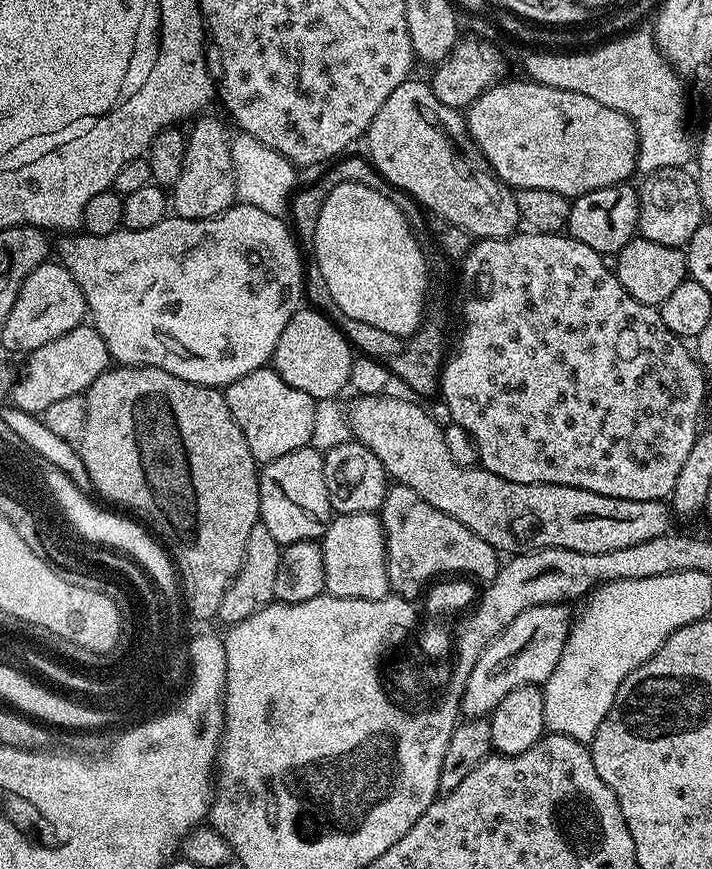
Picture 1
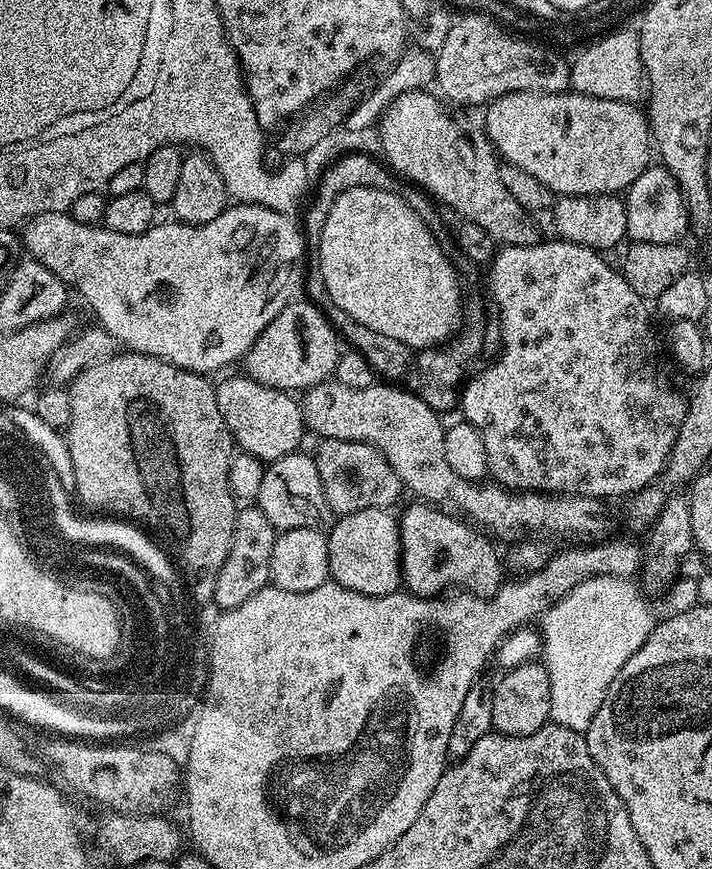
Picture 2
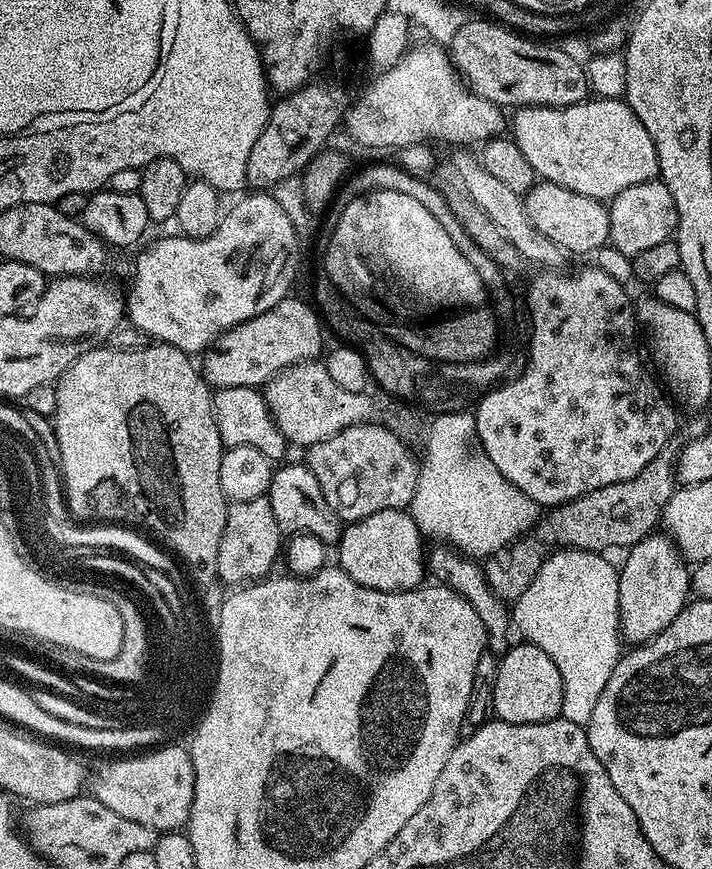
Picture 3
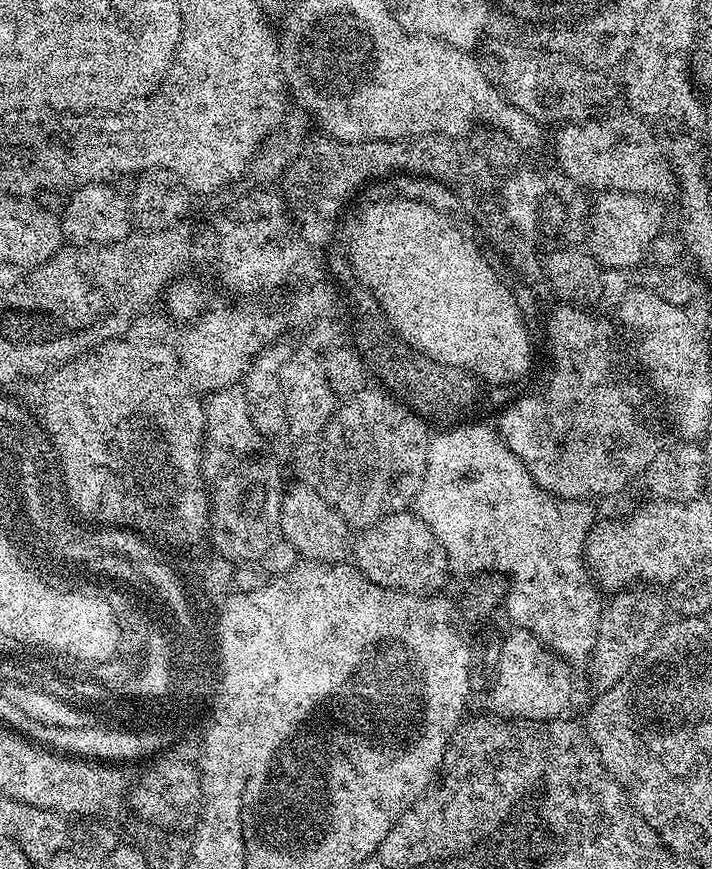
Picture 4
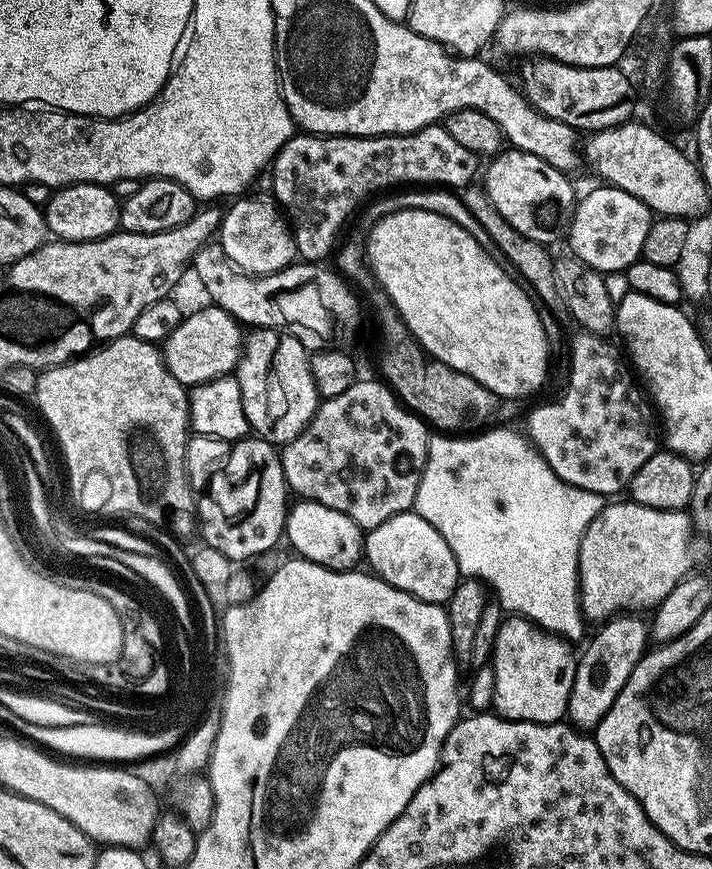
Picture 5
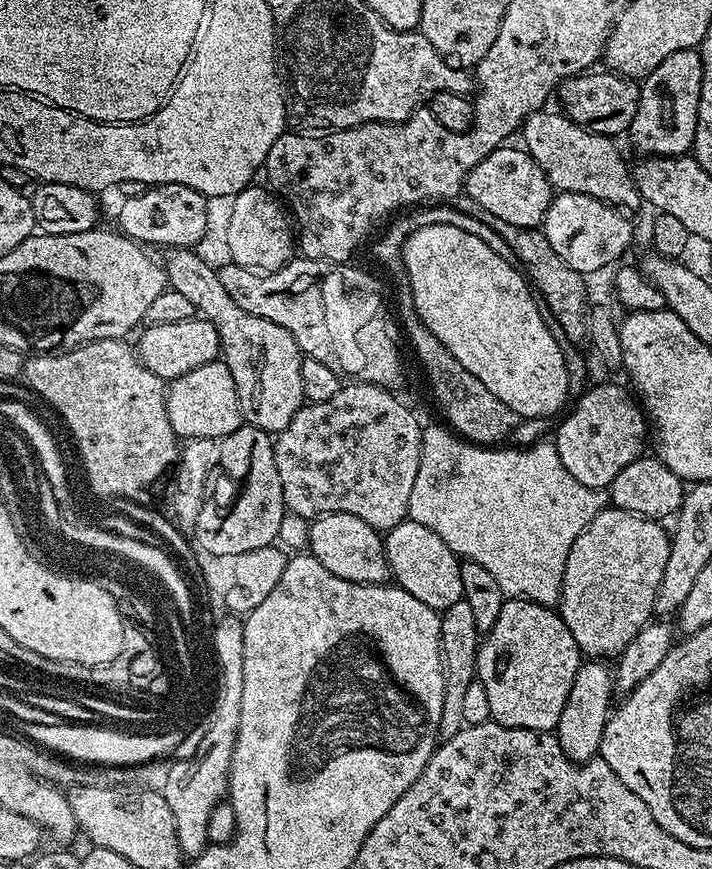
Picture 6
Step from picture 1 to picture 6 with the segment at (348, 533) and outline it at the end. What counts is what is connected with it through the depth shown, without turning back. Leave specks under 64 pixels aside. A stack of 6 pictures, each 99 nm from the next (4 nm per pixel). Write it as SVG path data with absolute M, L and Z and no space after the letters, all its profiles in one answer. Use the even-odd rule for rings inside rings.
M406 519L386 533L384 549L391 579L402 590L414 594L418 602L426 602L426 606L443 610L464 599L458 557L450 550L450 546L446 546L446 542L442 542L442 538L438 538L438 534L434 534L434 530Z

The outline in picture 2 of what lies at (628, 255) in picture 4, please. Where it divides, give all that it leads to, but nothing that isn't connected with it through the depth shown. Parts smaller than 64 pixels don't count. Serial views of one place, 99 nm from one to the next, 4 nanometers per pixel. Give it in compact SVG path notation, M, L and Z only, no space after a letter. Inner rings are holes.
M650 166L626 190L627 239L632 242L662 242L674 244L683 241L690 229L688 207L684 205L682 190L674 182L674 174L662 166Z

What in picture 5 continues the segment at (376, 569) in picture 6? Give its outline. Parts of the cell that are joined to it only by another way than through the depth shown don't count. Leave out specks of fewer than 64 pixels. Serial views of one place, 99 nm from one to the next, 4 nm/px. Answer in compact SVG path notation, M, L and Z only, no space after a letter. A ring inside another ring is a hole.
M297 499L289 507L288 522L286 525L286 540L292 543L292 548L297 557L301 560L309 560L318 566L326 566L335 572L350 572L357 567L356 563L361 563L364 554L365 533L346 514L338 510L330 510L330 506L322 506L322 502L317 500Z

